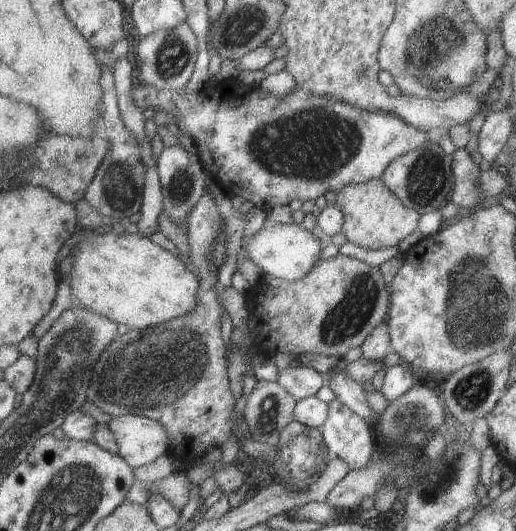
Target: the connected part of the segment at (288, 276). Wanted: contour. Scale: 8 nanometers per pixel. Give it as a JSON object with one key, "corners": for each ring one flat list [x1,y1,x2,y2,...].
{"corners":[[266,220,264,227,250,241,243,241,242,247,249,258,262,268,264,274,293,282,306,277,319,262,324,246,322,240,314,236,302,225,287,222,272,222]]}

